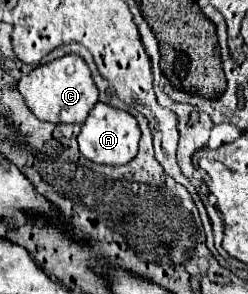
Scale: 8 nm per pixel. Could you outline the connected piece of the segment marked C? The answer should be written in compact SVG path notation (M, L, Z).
M74 54L52 60L44 66L36 66L32 72L20 78L18 90L32 110L32 114L44 122L52 124L82 124L98 102L98 90L86 62Z

